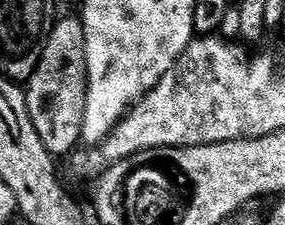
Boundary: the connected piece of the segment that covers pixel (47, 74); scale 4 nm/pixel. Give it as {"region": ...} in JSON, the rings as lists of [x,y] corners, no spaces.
{"region":[[[60,18],[47,36],[47,44],[41,53],[41,61],[33,77],[25,84],[27,108],[37,129],[37,137],[50,155],[70,156],[80,146],[85,121],[87,100],[87,62],[85,61],[85,29],[82,18]]]}

